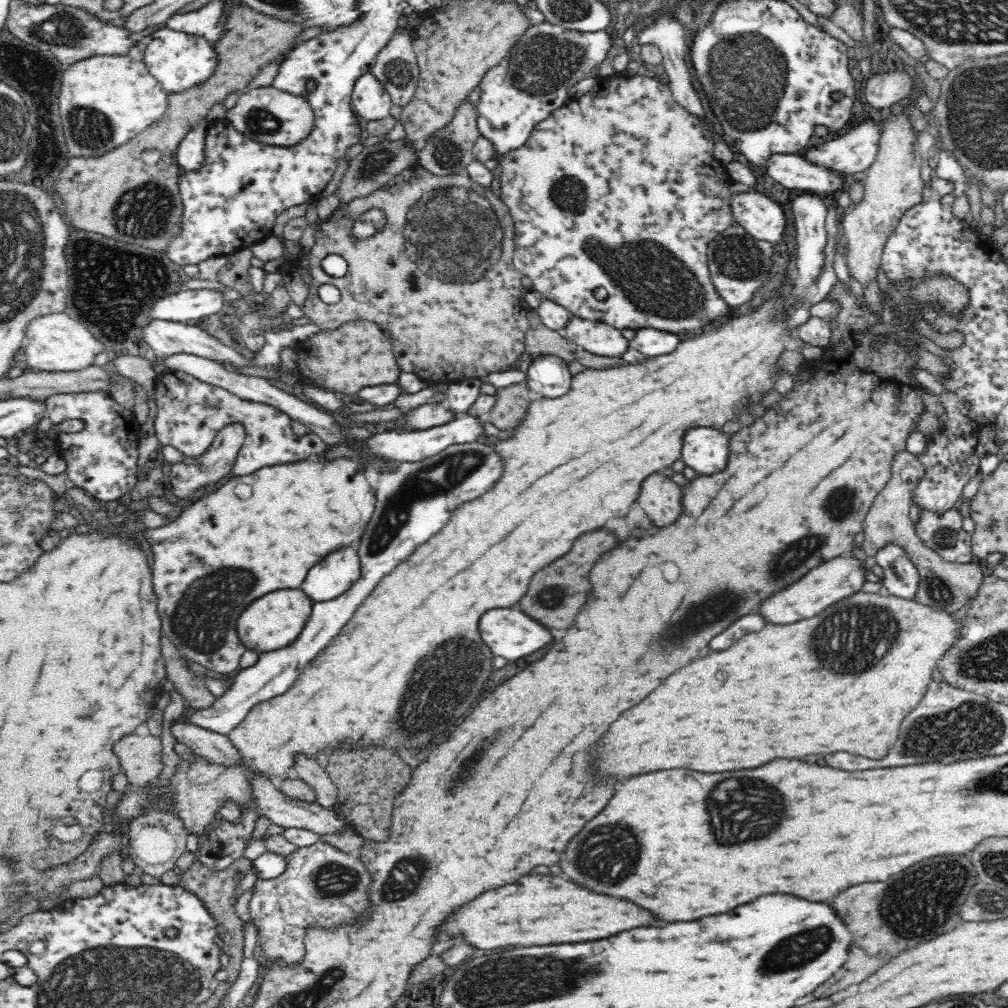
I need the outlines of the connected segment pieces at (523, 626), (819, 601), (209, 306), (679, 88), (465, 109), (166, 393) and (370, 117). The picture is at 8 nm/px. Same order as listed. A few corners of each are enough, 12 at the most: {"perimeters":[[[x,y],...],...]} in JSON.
{"perimeters":[[[514,608],[478,622],[484,644],[506,660],[552,642],[550,632]],[[852,554],[818,565],[760,604],[765,622],[816,616],[862,591]],[[180,289],[156,300],[150,318],[196,323],[218,314],[220,291]],[[673,14],[648,23],[636,40],[661,51],[673,98],[706,124],[684,62],[683,26]],[[468,97],[417,154],[434,175],[464,174],[481,136]],[[185,372],[156,374],[161,446],[202,456],[225,426],[245,428],[234,477],[316,462],[279,408]],[[376,78],[354,88],[357,112],[367,121],[390,115],[393,102]]]}

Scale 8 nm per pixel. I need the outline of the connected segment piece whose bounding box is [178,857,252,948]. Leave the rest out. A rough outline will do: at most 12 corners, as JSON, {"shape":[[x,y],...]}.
{"shape":[[240,857],[225,869],[199,860],[180,872],[178,885],[202,899],[204,907],[245,944],[244,923],[234,894],[252,861]]}

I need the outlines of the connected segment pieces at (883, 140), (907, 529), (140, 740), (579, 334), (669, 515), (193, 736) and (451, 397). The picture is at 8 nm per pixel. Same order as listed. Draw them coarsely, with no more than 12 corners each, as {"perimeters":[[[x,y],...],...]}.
{"perimeters":[[[881,122],[862,202],[841,221],[849,274],[875,280],[903,212],[922,200],[918,136]],[[906,450],[864,520],[873,561],[902,547],[920,575],[914,600],[955,613],[977,595],[976,562],[948,562],[910,520],[924,466]],[[153,735],[114,744],[134,788],[160,776],[162,744]],[[572,317],[568,341],[598,356],[628,350],[622,332],[605,322]],[[662,474],[642,484],[640,506],[656,526],[682,514],[680,486]],[[174,720],[171,732],[208,762],[242,766],[223,734]],[[464,378],[448,385],[446,405],[465,414],[480,396],[482,379]]]}

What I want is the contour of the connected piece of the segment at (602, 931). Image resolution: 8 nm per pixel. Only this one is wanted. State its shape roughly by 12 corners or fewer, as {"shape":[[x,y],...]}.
{"shape":[[560,876],[454,912],[438,940],[482,950],[600,940],[658,920]]}

